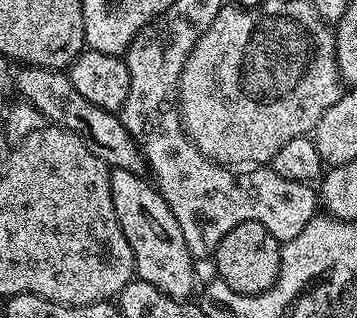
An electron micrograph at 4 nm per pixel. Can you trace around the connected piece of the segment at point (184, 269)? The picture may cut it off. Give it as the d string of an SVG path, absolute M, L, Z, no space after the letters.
M111 169L111 194L113 211L129 247L133 247L135 277L145 283L153 283L157 291L170 297L190 298L195 289L195 269L189 247L185 247L185 235L169 211L169 203L146 176L128 169Z

